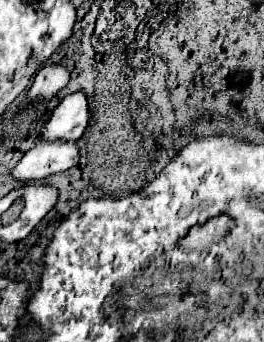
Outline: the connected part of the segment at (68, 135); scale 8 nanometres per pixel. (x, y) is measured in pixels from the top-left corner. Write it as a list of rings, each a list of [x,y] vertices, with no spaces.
[[[84,92],[68,94],[50,114],[40,130],[42,142],[72,142],[78,140],[88,126],[88,100]]]

